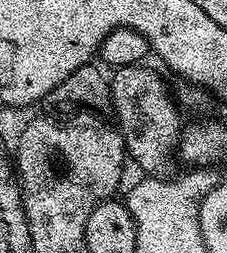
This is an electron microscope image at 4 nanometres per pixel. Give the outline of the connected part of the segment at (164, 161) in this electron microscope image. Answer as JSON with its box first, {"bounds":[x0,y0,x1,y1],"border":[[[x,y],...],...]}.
{"bounds":[109,63,183,178],"border":[[[142,63],[140,65],[128,65],[127,67],[123,67],[122,69],[115,69],[112,70],[111,73],[111,80],[109,82],[109,90],[113,93],[113,103],[111,106],[112,112],[117,112],[117,121],[116,124],[119,126],[119,132],[122,137],[125,138],[125,152],[127,154],[128,160],[130,162],[133,161],[135,164],[138,165],[139,168],[142,170],[140,171],[146,177],[164,177],[168,178],[170,176],[169,173],[173,169],[173,157],[175,161],[175,154],[178,152],[180,143],[181,143],[181,134],[183,132],[183,124],[181,125],[181,117],[177,114],[177,109],[179,110],[179,105],[176,100],[173,101],[169,98],[169,89],[165,86],[165,81],[163,78],[160,77],[159,74],[156,73],[153,69],[148,69],[148,64]]]}

